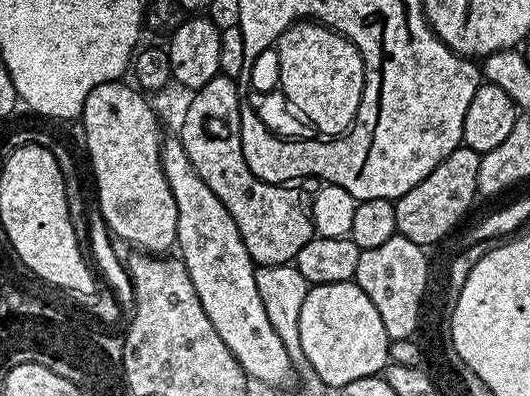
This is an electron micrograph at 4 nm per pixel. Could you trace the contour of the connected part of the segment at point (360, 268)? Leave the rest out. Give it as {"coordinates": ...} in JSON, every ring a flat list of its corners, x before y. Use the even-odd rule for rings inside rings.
{"coordinates":[[396,235,377,247,362,250,357,259,353,280,365,295,369,295,369,303,377,307,377,315,381,315,381,323,385,323,385,331,391,341,416,336,423,298,428,292,427,257,423,253,426,253,424,246]]}

